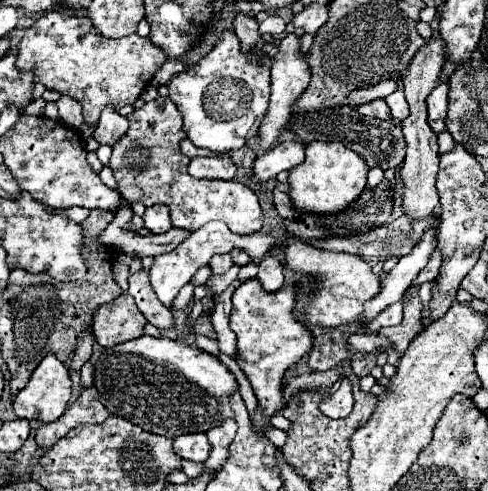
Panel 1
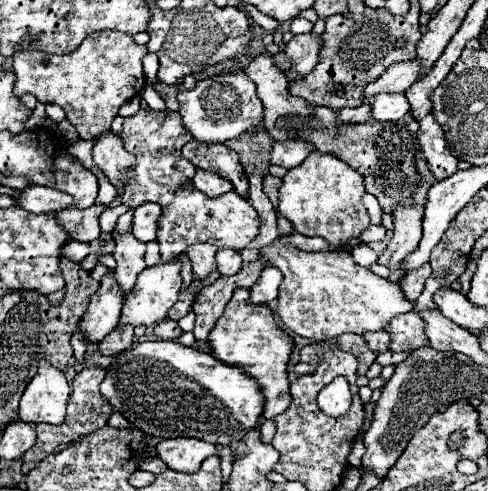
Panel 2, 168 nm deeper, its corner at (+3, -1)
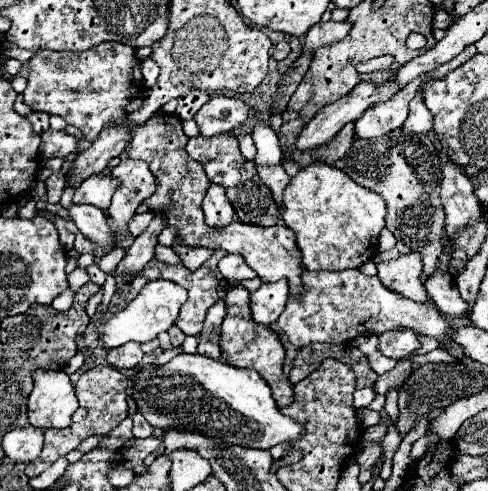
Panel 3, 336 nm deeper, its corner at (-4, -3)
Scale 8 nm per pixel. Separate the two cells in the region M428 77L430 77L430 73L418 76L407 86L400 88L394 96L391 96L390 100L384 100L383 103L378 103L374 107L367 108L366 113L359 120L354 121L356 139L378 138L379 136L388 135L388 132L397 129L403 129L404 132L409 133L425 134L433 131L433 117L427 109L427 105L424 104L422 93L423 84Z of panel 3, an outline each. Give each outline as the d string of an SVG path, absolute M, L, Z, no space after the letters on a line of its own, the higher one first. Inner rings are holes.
M430 73L418 76L407 86L400 88L390 100L367 108L366 113L354 121L356 139L378 138L388 135L392 130L402 129L410 114L411 99L428 77Z
M421 85L415 93L415 97L411 99L410 114L402 127L404 132L428 134L433 131L434 121L427 105L424 104L423 88L424 85Z

